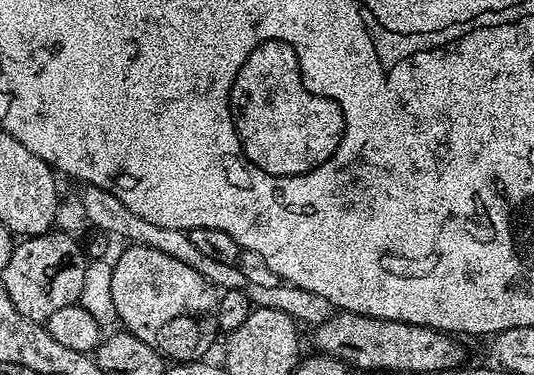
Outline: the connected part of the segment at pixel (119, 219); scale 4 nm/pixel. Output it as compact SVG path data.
M86 186L85 192L80 192L83 207L86 209L86 217L90 224L94 223L101 231L110 231L121 239L129 239L130 244L159 249L159 253L167 253L167 257L175 257L175 261L183 261L183 265L191 265L195 273L199 273L210 285L221 291L244 291L253 307L266 307L267 309L279 309L279 313L287 313L298 324L316 325L327 321L334 314L334 307L327 301L327 297L319 297L319 293L311 293L308 289L299 289L295 285L281 281L272 287L253 285L240 270L237 263L214 261L206 257L195 245L191 245L189 232L179 229L163 229L163 225L155 225L152 221L143 221L139 213L131 213L115 193L107 193L107 189Z

